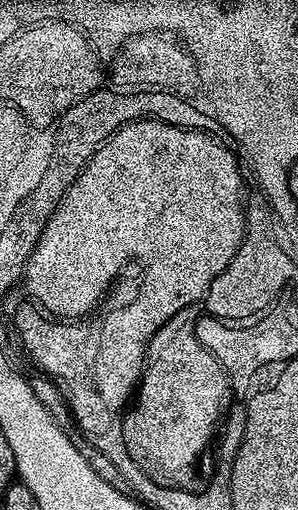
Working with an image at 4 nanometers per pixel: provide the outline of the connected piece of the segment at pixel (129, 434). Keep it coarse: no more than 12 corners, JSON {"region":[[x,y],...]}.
{"region":[[201,302],[148,344],[125,447],[157,485],[201,491],[234,403]]}

